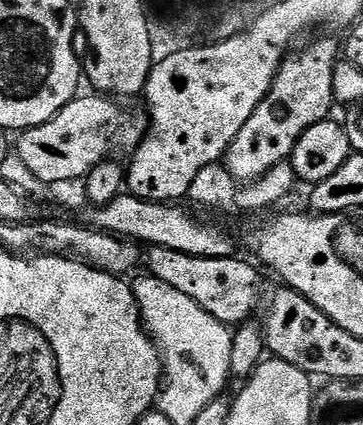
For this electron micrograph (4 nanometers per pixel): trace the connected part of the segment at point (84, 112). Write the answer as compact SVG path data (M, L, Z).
M101 94L79 95L71 100L68 106L61 108L48 122L44 122L35 128L27 128L21 133L18 140L16 155L24 166L36 177L39 185L47 186L54 182L63 182L69 179L81 181L100 162L111 159L118 151L129 153L138 147L143 136L146 135L148 127L147 121L138 116L133 116L130 112L121 112L117 108L113 99L107 98Z

